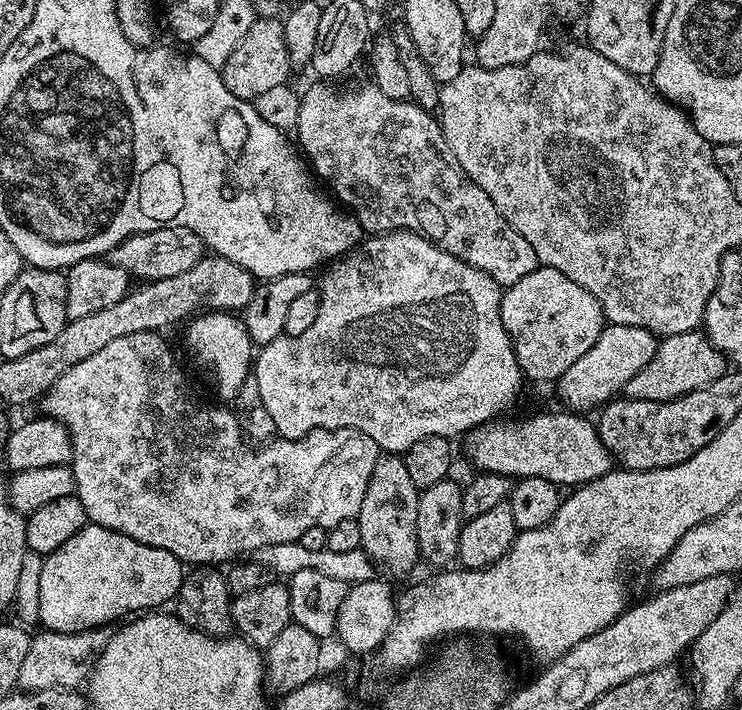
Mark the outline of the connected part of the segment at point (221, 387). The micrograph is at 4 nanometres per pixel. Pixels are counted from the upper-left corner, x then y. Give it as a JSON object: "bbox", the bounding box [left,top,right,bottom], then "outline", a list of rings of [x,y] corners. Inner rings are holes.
{"bbox":[184,311,254,401],"outline":[[[205,311],[187,321],[184,340],[196,360],[212,375],[212,384],[221,401],[235,401],[242,382],[254,368],[254,345],[243,319],[231,312]]]}

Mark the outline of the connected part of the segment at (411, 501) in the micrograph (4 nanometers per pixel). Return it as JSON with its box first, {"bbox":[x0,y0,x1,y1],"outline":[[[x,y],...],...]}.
{"bbox":[355,454,421,572],"outline":[[[381,454],[374,462],[374,474],[370,474],[370,486],[366,486],[366,495],[362,498],[360,512],[355,520],[362,530],[360,547],[372,560],[373,565],[389,568],[392,572],[408,572],[420,560],[420,547],[416,531],[418,530],[418,498],[421,489],[414,486],[406,462],[400,454]]]}

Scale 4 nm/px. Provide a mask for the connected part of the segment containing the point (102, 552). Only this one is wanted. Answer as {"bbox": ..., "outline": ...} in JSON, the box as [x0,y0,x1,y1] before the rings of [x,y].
{"bbox":[40,523,185,632],"outline":[[[87,523],[74,538],[44,557],[40,624],[49,632],[85,632],[111,625],[111,620],[163,609],[175,601],[185,575],[185,565],[170,550],[158,550],[118,530]]]}

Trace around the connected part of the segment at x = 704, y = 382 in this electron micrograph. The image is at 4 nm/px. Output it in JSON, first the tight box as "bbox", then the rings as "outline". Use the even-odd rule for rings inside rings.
{"bbox":[623,331,726,402],"outline":[[[703,331],[683,332],[663,337],[657,343],[654,358],[642,366],[630,382],[626,382],[623,395],[629,400],[645,400],[646,402],[666,402],[676,400],[679,396],[690,394],[699,388],[710,386],[726,371],[726,357],[718,351]]]}

